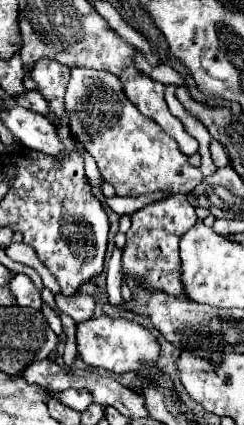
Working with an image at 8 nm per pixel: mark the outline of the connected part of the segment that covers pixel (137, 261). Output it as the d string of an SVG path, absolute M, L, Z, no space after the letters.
M175 194L169 196L161 202L153 202L141 210L137 210L131 216L131 228L127 232L127 246L123 250L123 272L131 274L133 278L141 278L141 282L145 282L145 286L153 286L153 290L165 290L167 294L181 294L181 298L185 298L185 292L181 290L181 272L179 272L179 238L197 222L197 214L195 208L187 202L187 196L183 194Z

